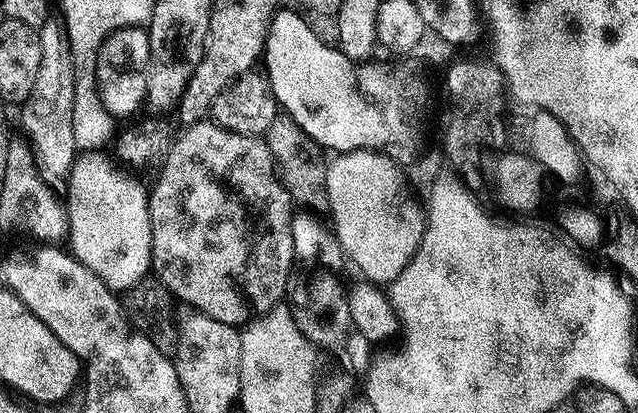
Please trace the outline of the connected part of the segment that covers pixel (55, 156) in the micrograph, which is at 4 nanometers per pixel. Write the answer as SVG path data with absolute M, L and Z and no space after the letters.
M51 17L46 20L44 26L38 28L40 37L40 70L36 72L36 85L32 85L32 93L26 99L22 111L22 127L26 130L25 138L30 144L35 160L43 178L52 185L57 184L57 179L65 180L70 174L76 158L76 148L72 137L72 105L76 84L74 81L74 62L70 56L70 43L66 40L63 24L57 18Z

